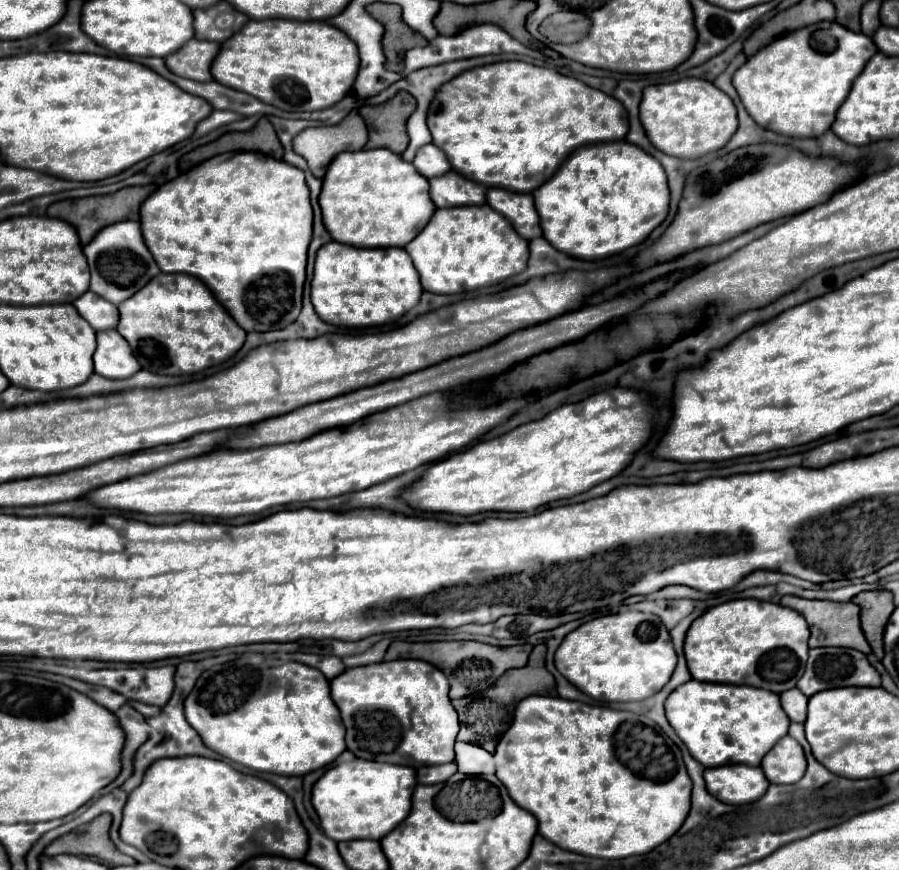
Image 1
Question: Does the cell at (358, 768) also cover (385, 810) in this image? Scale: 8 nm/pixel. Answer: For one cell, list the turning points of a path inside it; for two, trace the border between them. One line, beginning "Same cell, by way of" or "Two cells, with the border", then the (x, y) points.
Same cell, by way of (380, 781)

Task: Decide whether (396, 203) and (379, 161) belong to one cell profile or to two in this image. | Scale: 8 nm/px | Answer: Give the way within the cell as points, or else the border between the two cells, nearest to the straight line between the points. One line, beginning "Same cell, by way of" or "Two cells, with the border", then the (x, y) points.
Same cell, by way of (402, 193), (380, 185)

